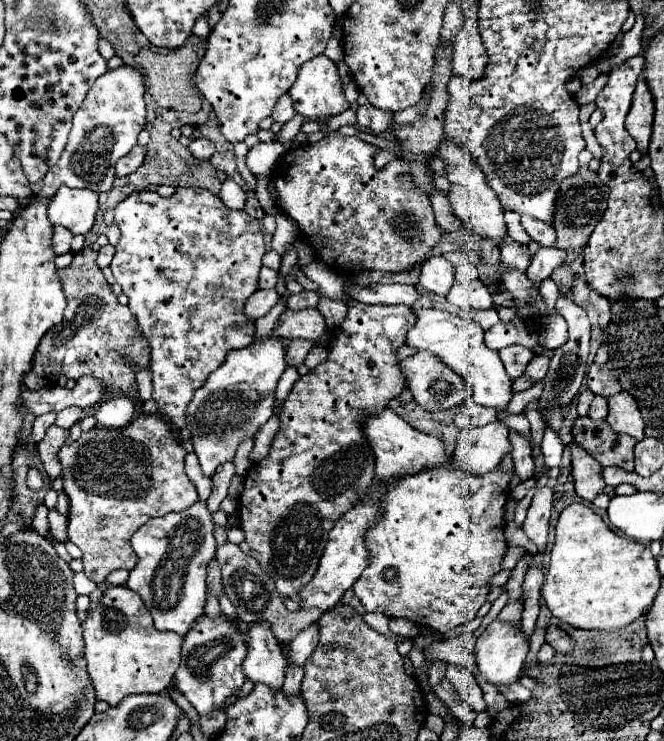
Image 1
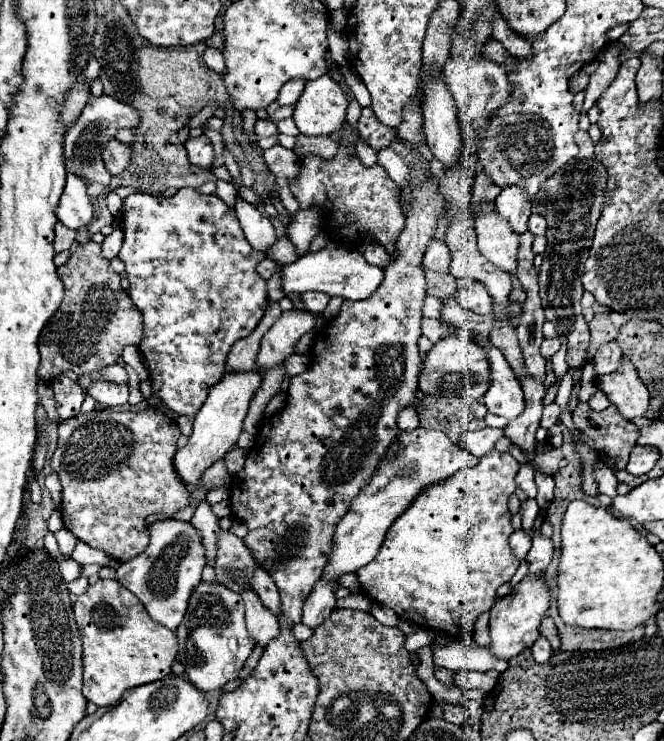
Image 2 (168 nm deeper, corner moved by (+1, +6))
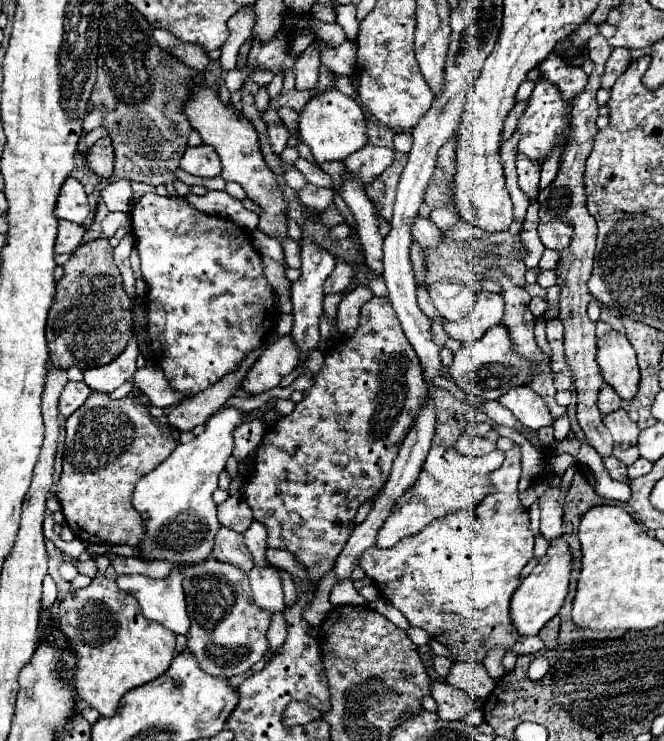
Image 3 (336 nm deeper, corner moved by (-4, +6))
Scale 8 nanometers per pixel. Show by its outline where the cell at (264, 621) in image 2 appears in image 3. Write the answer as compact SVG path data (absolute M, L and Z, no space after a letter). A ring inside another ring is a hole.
M273 565L253 567L249 571L249 579L253 589L253 599L261 609L267 609L271 613L285 609L283 585L281 585L281 575L277 567Z

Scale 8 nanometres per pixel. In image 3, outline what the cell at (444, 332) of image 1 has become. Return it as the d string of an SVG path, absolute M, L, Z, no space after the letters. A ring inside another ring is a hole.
M517 387L511 389L507 395L503 395L499 399L501 405L505 405L507 409L511 409L511 413L529 429L539 431L541 427L549 427L553 425L553 417L549 407L545 405L545 401L535 395L535 391L531 387Z

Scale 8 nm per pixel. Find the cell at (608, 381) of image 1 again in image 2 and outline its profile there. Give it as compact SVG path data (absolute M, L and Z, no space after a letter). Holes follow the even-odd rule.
M616 341L600 345L600 349L594 355L594 371L596 375L606 375L614 373L622 363L622 351Z

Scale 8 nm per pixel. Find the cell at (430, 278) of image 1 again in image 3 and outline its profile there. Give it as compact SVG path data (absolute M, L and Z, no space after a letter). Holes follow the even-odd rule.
M417 215L415 223L411 223L411 237L421 245L421 247L435 247L443 241L439 237L439 227L435 227L429 219Z

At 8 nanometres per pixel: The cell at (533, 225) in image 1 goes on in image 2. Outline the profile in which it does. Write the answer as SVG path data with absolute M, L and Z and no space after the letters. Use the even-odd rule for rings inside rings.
M532 215L528 221L528 231L532 235L544 235L546 233L546 219L542 219L542 215Z

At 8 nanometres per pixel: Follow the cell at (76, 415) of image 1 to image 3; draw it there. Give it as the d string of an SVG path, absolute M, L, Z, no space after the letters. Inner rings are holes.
M69 381L61 393L61 399L59 399L59 411L63 417L69 417L73 411L77 411L85 399L91 395L91 389L79 381L79 383L73 383Z

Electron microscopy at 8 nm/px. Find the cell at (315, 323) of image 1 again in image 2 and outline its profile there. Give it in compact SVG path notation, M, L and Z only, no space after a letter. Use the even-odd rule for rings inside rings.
M284 311L280 319L268 329L268 333L262 337L262 347L256 359L256 367L260 371L266 371L272 365L282 363L288 355L294 353L296 341L314 331L318 321L316 313L310 311Z

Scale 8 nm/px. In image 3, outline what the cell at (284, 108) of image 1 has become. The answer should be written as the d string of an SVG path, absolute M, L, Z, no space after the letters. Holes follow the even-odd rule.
M311 43L301 55L299 59L295 61L295 87L297 89L313 89L315 83L317 83L317 75L319 75L319 65L321 65L321 59L319 59L319 45Z

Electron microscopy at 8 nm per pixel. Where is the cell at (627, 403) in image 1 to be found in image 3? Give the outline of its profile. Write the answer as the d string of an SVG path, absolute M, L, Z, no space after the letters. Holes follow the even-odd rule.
M611 331L603 335L597 345L597 363L603 369L605 383L609 383L621 399L631 401L639 385L639 367L629 339L617 331Z

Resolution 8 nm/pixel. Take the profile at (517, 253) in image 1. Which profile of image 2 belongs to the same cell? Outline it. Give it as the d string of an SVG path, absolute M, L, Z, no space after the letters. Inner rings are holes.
M520 187L504 189L496 197L496 213L508 221L516 235L526 233L528 217L530 217L530 199L524 195Z

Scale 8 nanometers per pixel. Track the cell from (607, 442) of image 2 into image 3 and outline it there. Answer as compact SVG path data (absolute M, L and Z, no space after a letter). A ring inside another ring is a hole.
M617 409L609 415L603 417L605 427L611 431L615 447L613 447L613 455L625 463L625 465L633 465L639 459L639 451L637 451L637 435L639 435L639 425L633 423L627 413L623 409Z

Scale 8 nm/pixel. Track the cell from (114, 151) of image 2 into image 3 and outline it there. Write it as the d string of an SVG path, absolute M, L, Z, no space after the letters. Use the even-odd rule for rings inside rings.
M101 137L87 153L87 167L97 177L109 177L113 173L113 147L109 137Z

